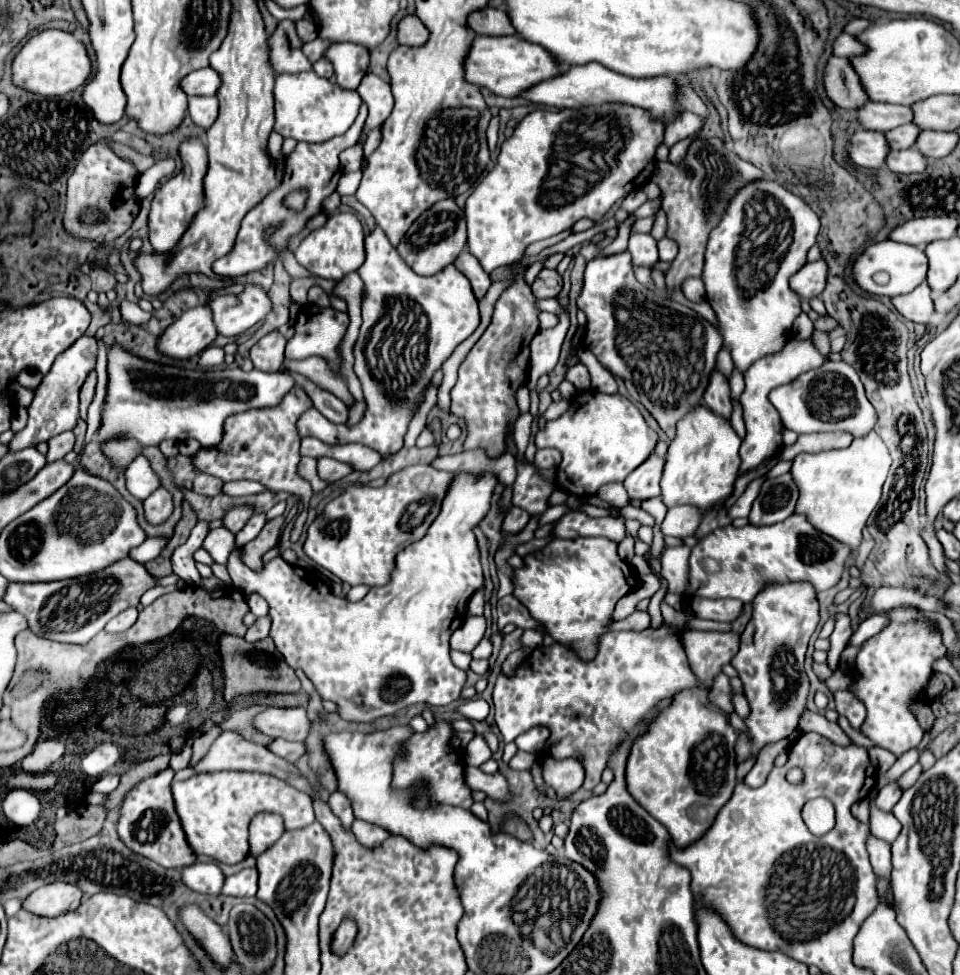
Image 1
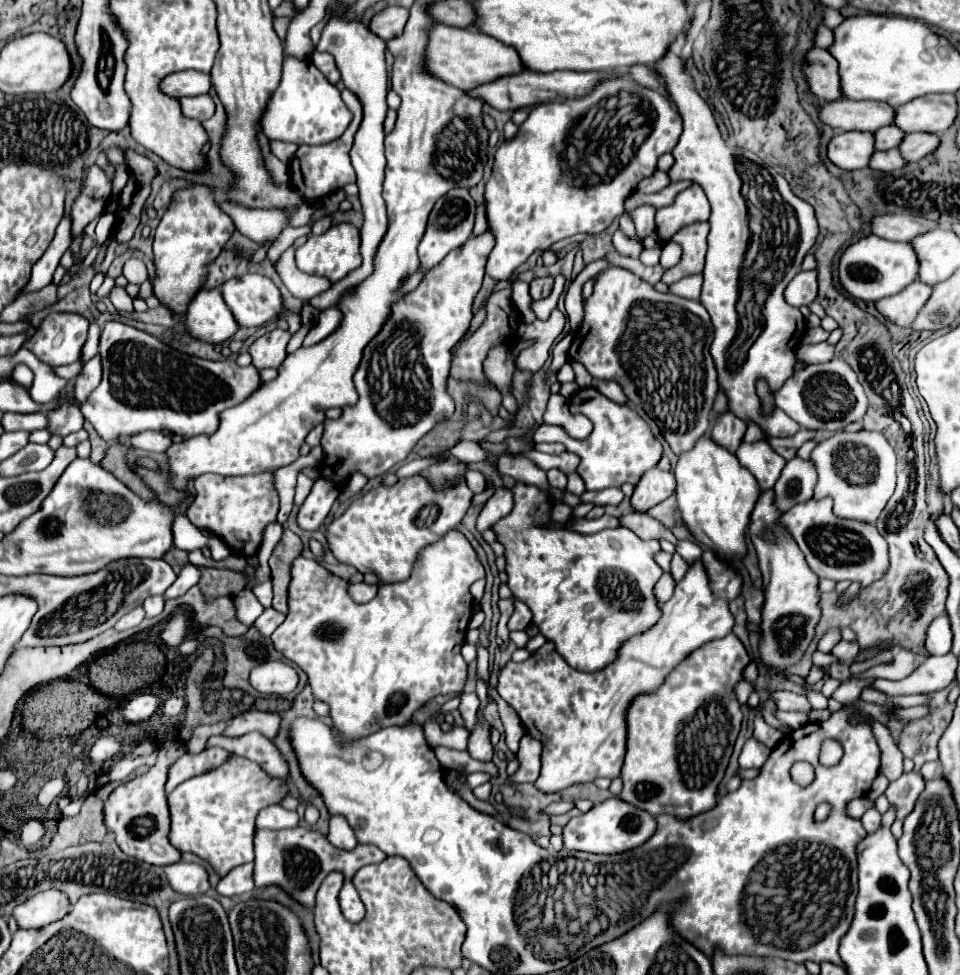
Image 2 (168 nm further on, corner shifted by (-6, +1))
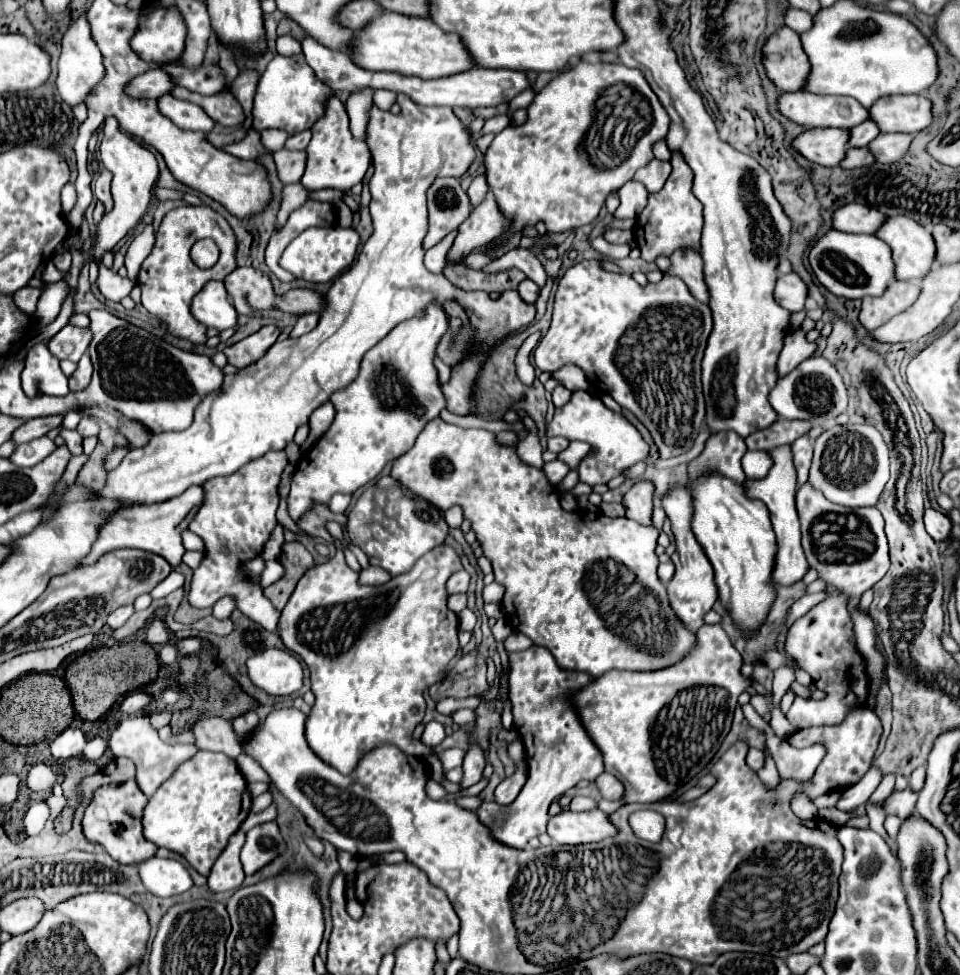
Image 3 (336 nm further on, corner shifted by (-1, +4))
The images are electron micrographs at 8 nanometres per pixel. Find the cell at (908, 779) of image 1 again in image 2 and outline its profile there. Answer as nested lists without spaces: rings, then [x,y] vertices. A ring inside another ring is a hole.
[[[916,772],[902,774],[898,780],[890,782],[884,794],[888,802],[896,808],[896,820],[904,820],[910,814],[922,790],[924,790],[924,778]]]

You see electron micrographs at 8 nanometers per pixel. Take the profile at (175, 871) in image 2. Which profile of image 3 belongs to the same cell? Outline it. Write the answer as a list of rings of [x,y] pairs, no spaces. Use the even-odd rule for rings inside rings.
[[[153,857],[139,865],[139,875],[147,891],[157,897],[173,897],[193,887],[193,879],[183,863],[175,859]]]

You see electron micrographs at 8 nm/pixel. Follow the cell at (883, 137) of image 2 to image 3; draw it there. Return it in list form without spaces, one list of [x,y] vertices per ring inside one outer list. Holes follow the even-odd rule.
[[[871,119],[863,121],[861,125],[851,129],[851,139],[849,145],[851,147],[869,147],[869,143],[879,135],[879,127],[875,127],[875,123],[871,123]]]

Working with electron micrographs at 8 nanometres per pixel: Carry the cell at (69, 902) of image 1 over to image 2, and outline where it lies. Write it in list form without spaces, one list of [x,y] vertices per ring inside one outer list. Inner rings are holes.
[[[44,890],[12,910],[18,928],[44,928],[68,914],[68,898],[58,890]]]

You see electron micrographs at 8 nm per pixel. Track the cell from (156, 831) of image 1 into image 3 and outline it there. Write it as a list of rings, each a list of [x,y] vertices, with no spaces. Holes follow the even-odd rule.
[[[135,779],[123,783],[111,783],[95,793],[95,799],[85,811],[83,833],[89,841],[105,847],[105,851],[119,863],[143,863],[155,857],[157,847],[143,835],[143,807],[147,805],[147,795],[139,791]]]

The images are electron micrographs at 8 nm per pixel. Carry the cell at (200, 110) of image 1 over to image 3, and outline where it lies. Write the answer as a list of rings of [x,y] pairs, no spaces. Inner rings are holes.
[[[163,95],[157,99],[159,109],[163,115],[167,115],[177,127],[191,129],[191,131],[205,131],[209,133],[213,127],[213,119],[195,103],[175,99],[173,95]]]

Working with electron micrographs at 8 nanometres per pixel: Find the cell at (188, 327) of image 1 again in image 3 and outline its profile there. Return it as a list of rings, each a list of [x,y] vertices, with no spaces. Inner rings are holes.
[[[209,281],[191,301],[193,317],[205,327],[229,329],[237,325],[237,311],[229,303],[223,281]]]

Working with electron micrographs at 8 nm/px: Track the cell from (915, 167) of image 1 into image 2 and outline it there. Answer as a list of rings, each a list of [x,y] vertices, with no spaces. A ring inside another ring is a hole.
[[[896,148],[892,150],[884,150],[884,152],[874,152],[870,158],[870,168],[872,170],[882,170],[882,172],[892,172],[902,168],[906,162],[904,158],[900,158],[900,152]]]

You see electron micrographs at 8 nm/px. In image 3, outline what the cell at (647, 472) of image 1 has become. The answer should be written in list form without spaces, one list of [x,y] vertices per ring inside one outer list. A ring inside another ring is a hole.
[[[651,481],[635,483],[623,497],[623,505],[627,509],[625,517],[633,519],[633,521],[637,521],[641,525],[651,525],[653,491],[655,491],[655,485]]]

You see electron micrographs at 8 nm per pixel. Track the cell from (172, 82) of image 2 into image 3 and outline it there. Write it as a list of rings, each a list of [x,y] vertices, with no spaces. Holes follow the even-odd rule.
[[[151,69],[151,71],[135,77],[127,85],[127,93],[131,97],[159,99],[159,95],[171,93],[173,87],[175,87],[175,81],[171,79],[171,75],[167,75],[163,69]]]

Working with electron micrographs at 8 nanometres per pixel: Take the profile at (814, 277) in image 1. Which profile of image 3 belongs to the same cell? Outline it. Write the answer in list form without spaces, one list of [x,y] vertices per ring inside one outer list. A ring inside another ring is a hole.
[[[793,271],[789,275],[781,275],[777,279],[777,287],[775,287],[775,301],[795,313],[801,311],[805,307],[805,299],[807,299],[807,285],[803,283],[803,279]]]

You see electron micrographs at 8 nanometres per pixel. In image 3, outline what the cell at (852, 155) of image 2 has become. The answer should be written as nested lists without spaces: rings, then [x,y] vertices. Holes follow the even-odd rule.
[[[809,129],[803,131],[795,143],[795,151],[823,167],[837,167],[849,149],[847,129]]]

